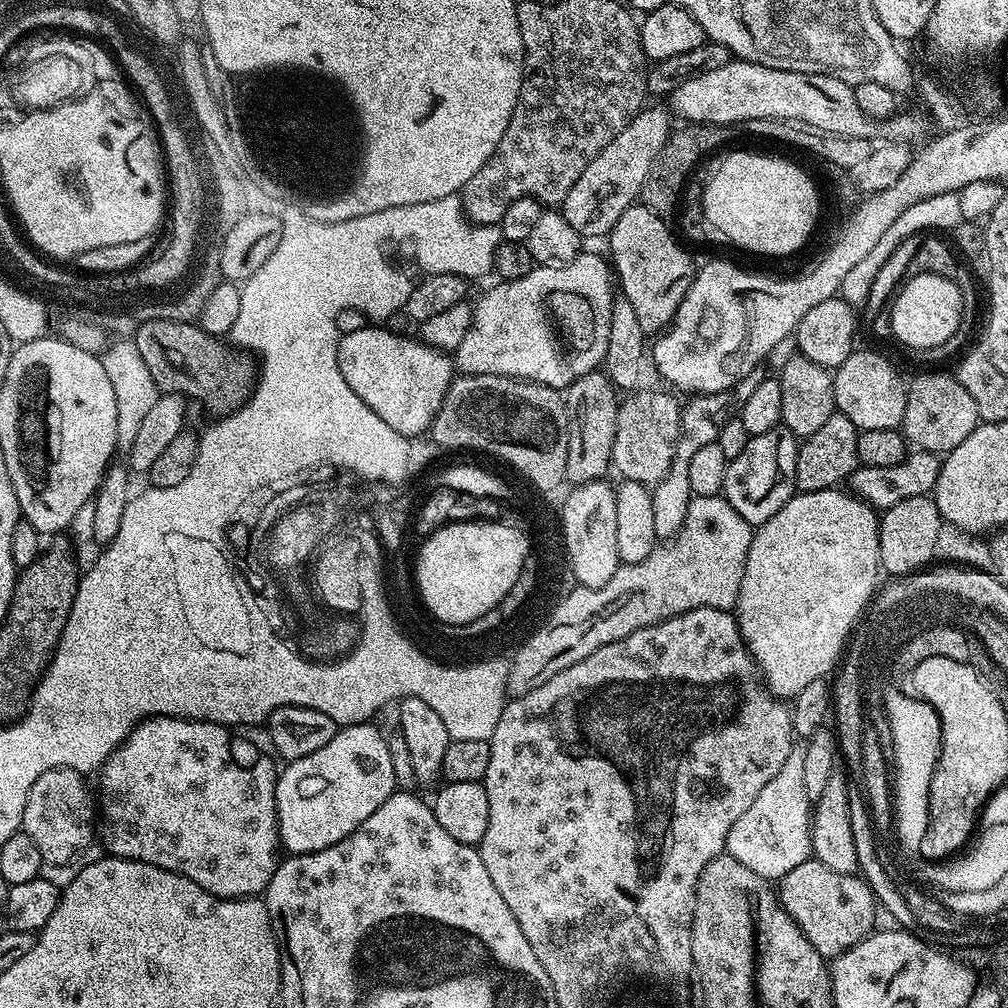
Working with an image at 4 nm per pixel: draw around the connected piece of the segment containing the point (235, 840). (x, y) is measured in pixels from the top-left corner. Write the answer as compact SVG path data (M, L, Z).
M151 716L142 721L126 737L123 742L110 754L110 758L99 769L100 796L98 792L98 808L108 820L99 821L98 836L104 839L105 853L108 856L121 856L127 860L146 862L150 866L165 868L171 872L182 874L190 878L190 882L198 882L202 890L219 896L221 900L239 900L241 898L256 898L268 887L270 878L274 878L274 870L282 856L280 843L280 827L276 821L276 778L278 764L271 755L264 754L259 757L253 768L243 768L232 757L232 744L228 741L229 729L223 724L212 724L209 720L183 720L177 716Z

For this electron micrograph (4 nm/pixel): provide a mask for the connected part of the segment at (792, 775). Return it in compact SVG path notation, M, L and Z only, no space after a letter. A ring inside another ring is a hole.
M793 747L782 770L778 770L778 774L774 774L774 778L770 778L770 782L762 786L762 791L758 793L758 798L754 798L750 810L746 810L746 814L742 814L742 818L738 818L734 826L730 826L726 852L738 862L742 862L742 866L746 866L746 870L750 870L761 881L772 880L772 882L779 882L783 876L790 874L790 870L794 870L794 866L802 866L802 862L810 859L812 812L806 790L803 747Z

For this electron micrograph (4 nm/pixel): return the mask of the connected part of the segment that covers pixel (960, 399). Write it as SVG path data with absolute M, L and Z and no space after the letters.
M924 372L906 384L906 410L902 431L909 445L925 452L947 454L954 446L966 442L970 434L982 423L978 406L970 398L970 390L962 386L955 375L948 372Z

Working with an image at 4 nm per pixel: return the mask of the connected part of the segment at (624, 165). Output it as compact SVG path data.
M641 107L634 119L618 134L618 138L604 147L599 154L582 170L578 182L570 186L570 194L566 194L562 211L566 222L578 230L581 238L588 236L607 237L614 222L618 220L644 191L646 174L650 174L650 166L658 158L662 146L668 141L670 112L667 107Z

